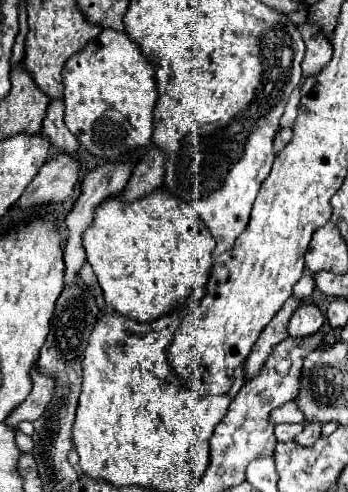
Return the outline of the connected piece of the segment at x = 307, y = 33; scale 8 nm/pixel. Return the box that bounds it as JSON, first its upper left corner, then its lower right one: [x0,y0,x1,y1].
[299,22,331,78]

